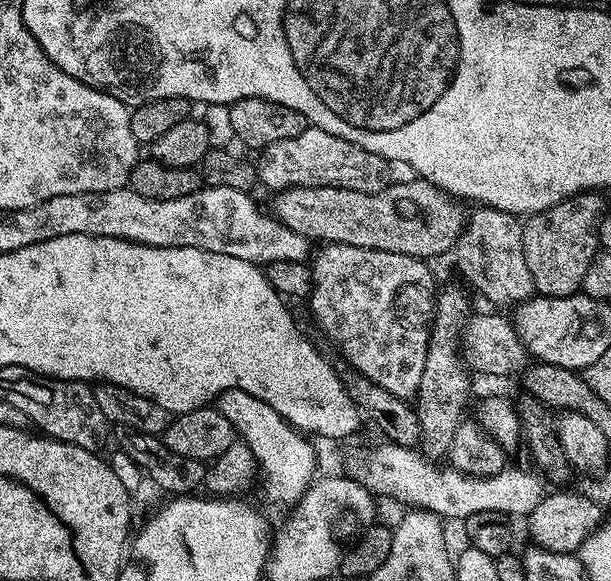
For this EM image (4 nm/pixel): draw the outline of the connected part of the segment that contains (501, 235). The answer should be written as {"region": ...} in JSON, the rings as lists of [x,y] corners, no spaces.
{"region":[[[480,206],[475,210],[477,212],[473,216],[471,213],[470,223],[454,249],[454,256],[465,264],[465,278],[500,310],[504,310],[507,304],[519,306],[532,299],[536,287],[534,278],[530,278],[530,266],[526,266],[523,223],[497,208]]]}

